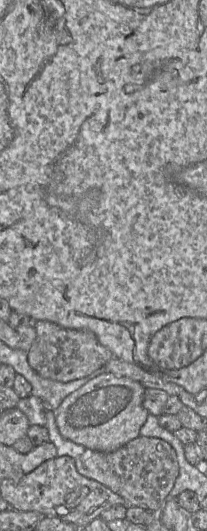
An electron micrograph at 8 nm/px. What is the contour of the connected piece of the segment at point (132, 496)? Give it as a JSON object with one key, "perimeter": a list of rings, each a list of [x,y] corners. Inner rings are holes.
{"perimeter":[[[138,436],[111,453],[86,449],[75,459],[77,471],[84,477],[106,486],[126,501],[126,508],[140,507],[160,513],[179,475],[175,450],[164,440]]]}

